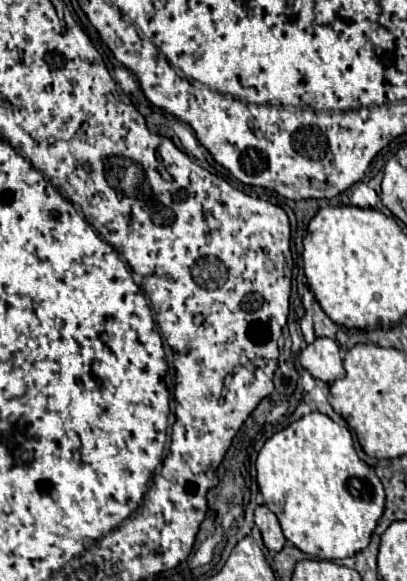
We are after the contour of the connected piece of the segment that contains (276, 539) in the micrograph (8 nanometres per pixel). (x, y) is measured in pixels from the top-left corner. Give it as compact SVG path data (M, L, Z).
M257 506L257 508L255 508L255 524L257 524L257 528L261 530L263 544L265 544L269 550L279 552L279 550L285 546L285 536L283 536L283 532L281 532L279 520L277 520L277 516L275 516L267 506Z

